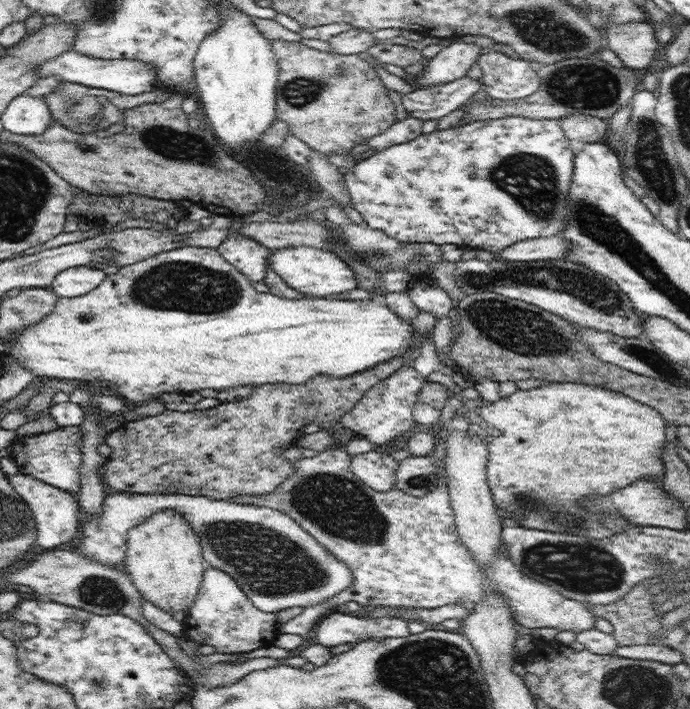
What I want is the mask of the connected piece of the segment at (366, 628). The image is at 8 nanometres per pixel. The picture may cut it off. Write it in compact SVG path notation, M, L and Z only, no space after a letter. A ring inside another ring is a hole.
M334 610L320 617L320 621L314 625L313 630L318 643L329 648L341 644L348 649L356 645L358 641L370 639L370 637L407 637L410 635L408 623L400 616L370 619Z

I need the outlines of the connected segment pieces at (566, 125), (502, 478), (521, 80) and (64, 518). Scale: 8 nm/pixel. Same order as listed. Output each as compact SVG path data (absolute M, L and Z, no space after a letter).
M572 114L557 122L568 139L579 139L584 143L601 142L609 132L606 120L584 114Z
M548 384L532 390L518 390L496 402L485 403L477 409L490 428L502 430L502 436L488 443L486 464L487 484L499 511L508 512L513 524L540 531L576 535L584 539L608 539L625 532L631 522L616 513L590 514L580 502L590 496L606 496L614 490L626 488L636 480L665 476L664 444L666 424L655 408L640 404L620 392L586 384Z
M490 52L481 54L478 62L482 69L483 87L491 97L521 99L538 90L539 73L522 58L513 60L502 52Z
M22 472L16 474L16 476L10 476L9 484L33 512L35 524L37 525L35 544L45 549L54 548L54 546L60 546L60 544L72 541L78 535L78 528L81 525L78 521L80 508L75 494L54 488L54 486L50 486L50 484Z

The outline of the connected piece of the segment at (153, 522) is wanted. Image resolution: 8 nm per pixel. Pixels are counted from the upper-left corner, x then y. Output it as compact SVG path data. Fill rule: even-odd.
M160 510L160 512L152 514L143 524L130 530L126 546L124 569L130 575L133 585L137 588L137 592L142 596L144 602L148 601L158 609L169 613L186 612L192 607L202 584L208 562L204 560L199 539L182 514L178 514L174 510Z

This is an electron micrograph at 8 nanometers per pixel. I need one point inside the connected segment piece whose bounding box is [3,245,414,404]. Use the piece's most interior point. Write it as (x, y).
(249, 337)

